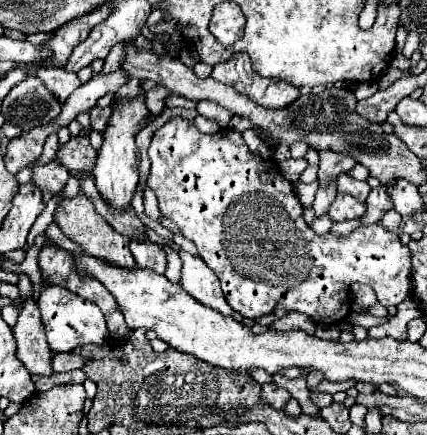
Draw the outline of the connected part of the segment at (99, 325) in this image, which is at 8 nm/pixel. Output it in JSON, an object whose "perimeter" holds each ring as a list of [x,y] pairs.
{"perimeter":[[[43,285],[37,303],[39,303],[39,309],[41,309],[41,321],[43,321],[43,327],[45,327],[47,343],[49,343],[53,353],[73,351],[75,347],[89,345],[89,343],[101,345],[109,337],[101,309],[95,303],[71,293],[67,287]]]}

